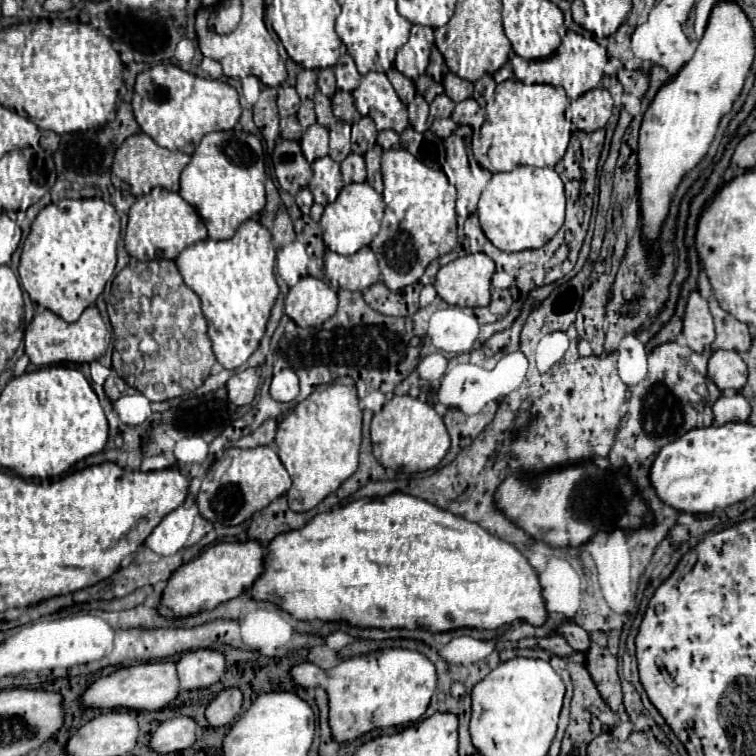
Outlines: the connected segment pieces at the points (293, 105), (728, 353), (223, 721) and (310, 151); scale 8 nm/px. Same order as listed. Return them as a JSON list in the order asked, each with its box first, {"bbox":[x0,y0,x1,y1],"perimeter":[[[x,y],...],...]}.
[{"bbox":[278,86,300,116],"perimeter":[[[280,86],[278,88],[278,112],[280,116],[292,116],[296,114],[300,106],[300,98],[292,86]]]},{"bbox":[708,350,746,390],"perimeter":[[[716,350],[708,360],[708,380],[720,390],[740,390],[746,384],[746,364],[734,350]]]},{"bbox":[206,688,242,728],"perimeter":[[[226,688],[222,690],[206,708],[206,720],[212,728],[226,726],[234,722],[242,708],[242,694],[238,688]]]},{"bbox":[300,124,328,162],"perimeter":[[[312,124],[304,134],[302,134],[302,140],[300,140],[300,146],[302,146],[302,152],[304,152],[304,158],[308,162],[314,162],[318,158],[324,158],[328,156],[328,130],[320,124]]]}]

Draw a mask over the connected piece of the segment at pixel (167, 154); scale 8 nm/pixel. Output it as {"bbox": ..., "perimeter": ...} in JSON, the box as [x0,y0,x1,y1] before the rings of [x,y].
{"bbox":[112,132,190,196],"perimeter":[[[140,132],[140,134],[134,134],[134,136],[126,138],[124,144],[116,150],[114,164],[112,164],[112,176],[116,176],[118,182],[124,184],[132,196],[144,196],[154,186],[178,192],[178,176],[188,162],[190,162],[188,154],[172,152],[168,148],[162,148],[148,134]]]}

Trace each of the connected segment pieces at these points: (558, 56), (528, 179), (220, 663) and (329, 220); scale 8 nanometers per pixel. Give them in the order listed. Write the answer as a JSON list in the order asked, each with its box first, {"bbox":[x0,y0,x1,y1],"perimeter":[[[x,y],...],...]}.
[{"bbox":[512,32,608,100],"perimeter":[[[566,32],[562,38],[562,44],[558,50],[544,60],[526,60],[520,56],[512,56],[512,68],[514,76],[524,82],[524,84],[552,84],[552,86],[562,86],[566,90],[566,96],[570,100],[580,98],[588,90],[596,88],[604,76],[604,66],[608,62],[606,48],[602,48],[596,40],[588,40],[576,32]]]},{"bbox":[478,166,564,252],"perimeter":[[[516,166],[510,172],[494,174],[486,184],[478,202],[478,218],[486,238],[498,250],[522,252],[542,248],[556,236],[564,224],[564,206],[564,184],[554,168]]]},{"bbox":[176,650,226,690],"perimeter":[[[192,650],[182,654],[176,664],[182,690],[206,688],[222,678],[226,670],[224,656],[216,650]]]},{"bbox":[320,182,384,256],"perimeter":[[[362,182],[362,184],[344,186],[336,202],[324,206],[324,214],[320,220],[320,226],[324,232],[324,244],[328,246],[328,250],[342,256],[356,254],[360,248],[368,246],[372,238],[378,234],[382,214],[384,214],[384,200],[376,190],[372,190],[370,184]]]}]

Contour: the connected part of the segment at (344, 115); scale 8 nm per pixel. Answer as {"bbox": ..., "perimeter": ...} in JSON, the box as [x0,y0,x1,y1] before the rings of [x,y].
{"bbox":[332,90,362,124],"perimeter":[[[336,90],[336,94],[332,96],[332,110],[334,110],[334,116],[338,120],[344,120],[348,124],[354,124],[358,122],[362,116],[360,112],[354,108],[352,104],[352,96],[350,92],[342,92],[342,90]]]}

